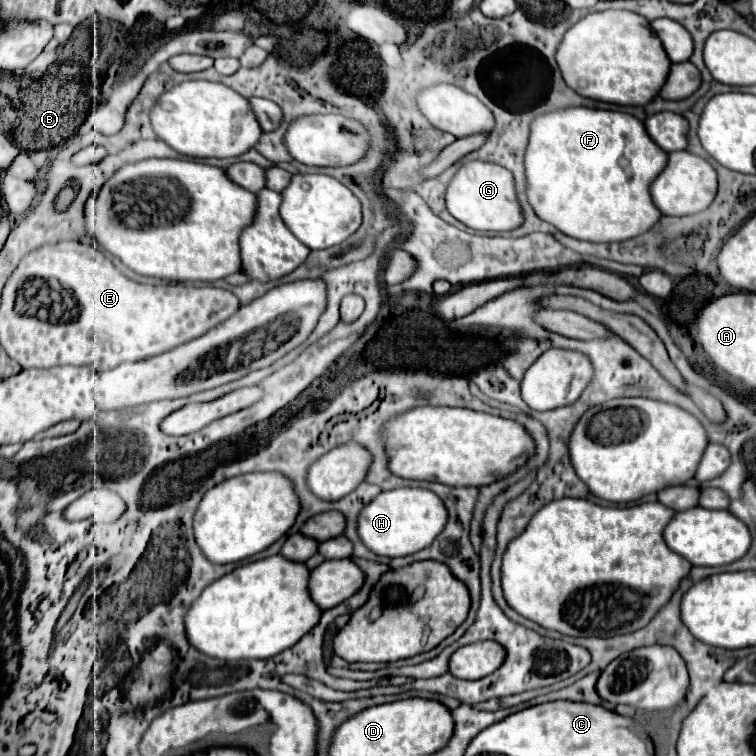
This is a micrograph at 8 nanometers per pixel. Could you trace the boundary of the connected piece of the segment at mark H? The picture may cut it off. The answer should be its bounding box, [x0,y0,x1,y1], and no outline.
[357,488,447,556]

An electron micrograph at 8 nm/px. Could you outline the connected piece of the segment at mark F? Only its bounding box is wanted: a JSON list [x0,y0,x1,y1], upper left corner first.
[525,106,667,242]

